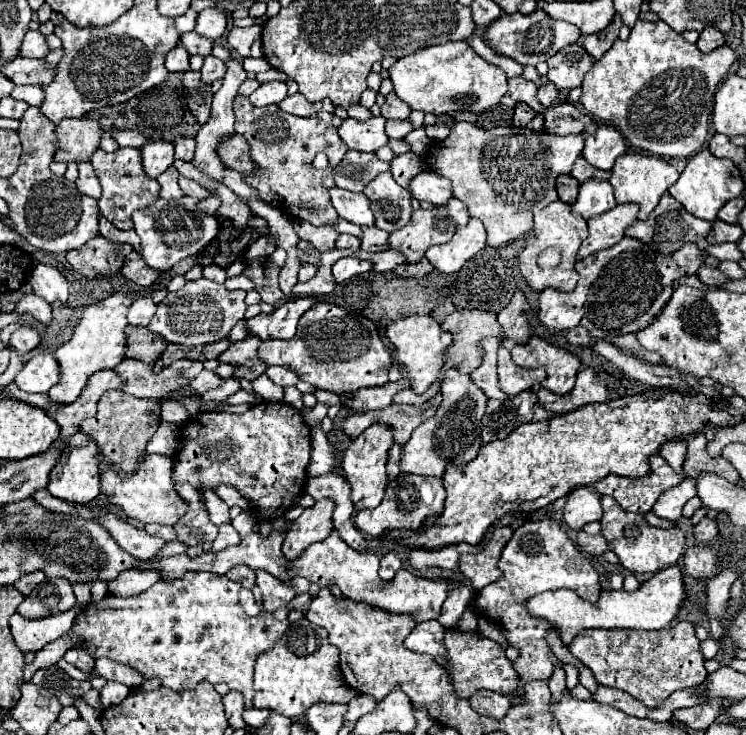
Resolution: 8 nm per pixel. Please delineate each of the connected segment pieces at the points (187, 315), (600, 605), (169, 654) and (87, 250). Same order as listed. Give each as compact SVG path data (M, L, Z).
M200 278L194 282L186 282L178 292L170 292L160 304L150 322L150 330L160 334L166 342L184 344L184 346L202 346L222 340L230 334L238 320L244 318L246 312L246 292L244 290L228 290L224 284L208 278Z
M678 566L664 568L656 572L650 580L642 582L638 590L626 592L626 590L600 590L600 598L596 604L584 600L574 590L554 590L554 592L542 592L524 602L526 610L534 618L542 618L548 624L556 626L560 630L562 642L570 646L572 638L582 628L644 628L644 630L658 630L670 624L670 620L676 618L678 608L684 600L684 584L682 584L682 572Z
M206 572L184 574L174 582L156 582L152 588L140 592L138 596L106 596L102 604L92 604L84 608L68 634L80 638L76 648L90 654L94 660L110 658L114 662L126 664L142 674L144 680L158 678L164 688L174 692L192 690L200 682L208 680L212 686L228 684L232 690L238 690L244 700L246 708L254 706L254 662L256 656L270 650L274 642L284 634L288 628L288 610L276 610L274 614L258 614L250 618L238 600L240 586L238 582Z
M96 236L86 246L78 250L70 250L66 254L66 259L74 270L86 278L94 278L100 274L118 272L122 268L124 258L132 250L134 250L132 244L118 244L118 242L106 240L104 236Z

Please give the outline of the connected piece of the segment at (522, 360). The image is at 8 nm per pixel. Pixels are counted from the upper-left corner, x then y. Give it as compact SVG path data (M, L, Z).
M532 336L526 346L512 346L510 350L514 364L524 368L546 366L544 388L556 394L568 394L574 388L580 358L560 346L554 346L538 336Z

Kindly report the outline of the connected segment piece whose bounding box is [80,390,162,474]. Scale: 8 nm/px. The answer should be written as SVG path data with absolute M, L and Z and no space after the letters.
M122 390L106 392L98 402L98 414L80 424L80 430L94 438L100 448L100 454L110 462L118 464L122 472L130 474L136 470L138 460L154 432L160 426L160 400L156 398L134 398L130 394L122 394Z

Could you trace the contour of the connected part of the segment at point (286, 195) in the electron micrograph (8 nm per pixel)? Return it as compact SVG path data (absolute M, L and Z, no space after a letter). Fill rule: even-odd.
M236 96L232 108L236 114L236 134L248 140L250 156L262 170L256 176L244 176L244 180L260 192L264 202L270 204L274 198L280 200L290 216L306 220L314 226L332 224L338 214L330 204L328 188L334 186L334 168L348 150L348 146L338 136L338 128L332 126L332 114L318 112L312 118L298 118L282 112L276 104L256 108L246 96ZM318 152L328 156L328 168L318 170L312 166L312 160Z

